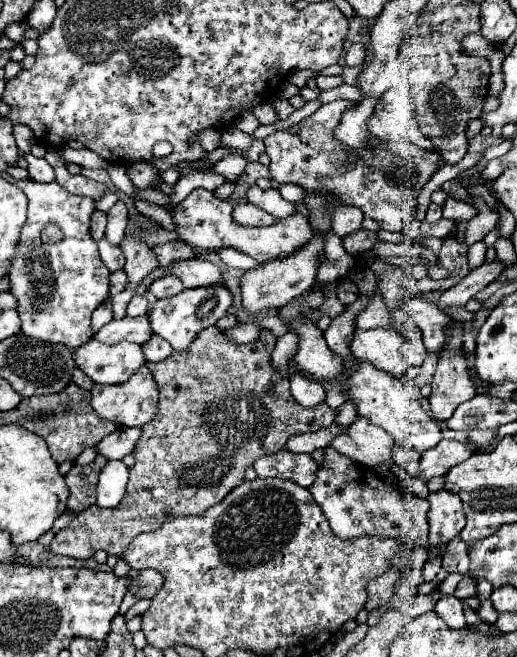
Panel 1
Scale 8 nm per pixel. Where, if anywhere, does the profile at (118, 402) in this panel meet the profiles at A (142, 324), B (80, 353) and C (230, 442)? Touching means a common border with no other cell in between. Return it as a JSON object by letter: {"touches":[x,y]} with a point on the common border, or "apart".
{"A":"apart","B":{"touches":[120,382]},"C":{"touches":[158,395]}}

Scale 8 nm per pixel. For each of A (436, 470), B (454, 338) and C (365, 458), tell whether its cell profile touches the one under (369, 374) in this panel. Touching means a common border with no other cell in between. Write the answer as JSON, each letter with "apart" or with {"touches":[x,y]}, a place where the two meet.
{"A":{"touches":[433,447]},"B":{"touches":[437,419]},"C":{"touches":[378,426]}}

